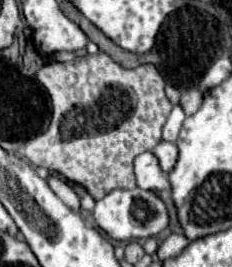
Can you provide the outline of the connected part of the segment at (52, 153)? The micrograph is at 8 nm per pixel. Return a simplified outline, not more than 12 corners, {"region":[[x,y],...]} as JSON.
{"region":[[100,52],[36,78],[52,122],[24,156],[96,200],[172,110],[154,64]]}

